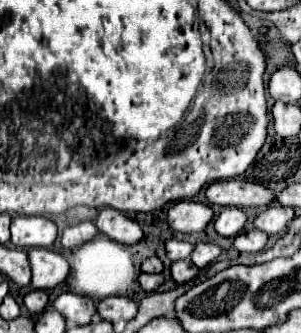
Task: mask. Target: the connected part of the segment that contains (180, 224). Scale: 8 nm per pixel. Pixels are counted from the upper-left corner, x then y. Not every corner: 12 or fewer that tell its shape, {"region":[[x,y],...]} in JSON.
{"region":[[179,201],[169,209],[169,227],[203,231],[213,219],[207,203]]}

